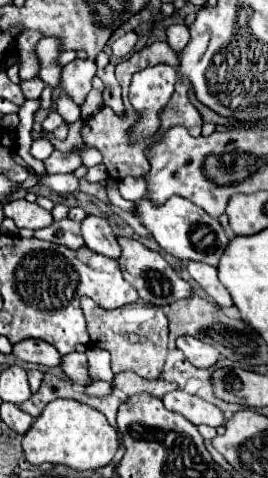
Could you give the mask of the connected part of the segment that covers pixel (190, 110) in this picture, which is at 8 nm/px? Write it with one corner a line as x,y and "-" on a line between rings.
178,79
174,95
172,95
172,99
168,101
168,105
162,111
160,133
164,133
170,125
182,125
188,131
194,131
194,135
200,135
202,123
204,121
202,121
198,109
188,99
188,85
182,79

